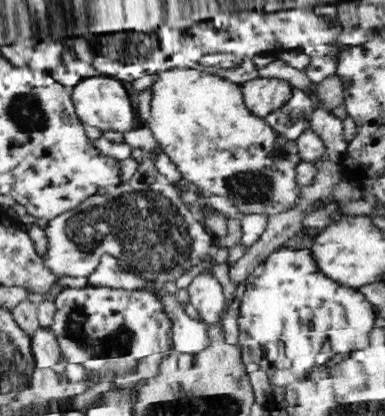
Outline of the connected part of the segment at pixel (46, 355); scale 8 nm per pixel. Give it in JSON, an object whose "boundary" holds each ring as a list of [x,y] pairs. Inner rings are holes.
{"boundary":[[[39,325],[31,333],[32,349],[38,368],[53,368],[63,359],[62,350],[51,325]]]}

